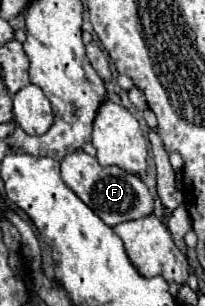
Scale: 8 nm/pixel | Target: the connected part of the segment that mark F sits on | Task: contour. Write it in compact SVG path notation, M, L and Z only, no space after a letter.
M83 150L69 154L61 162L61 178L107 226L145 218L153 212L153 198L137 174L125 172L119 166L101 166L97 158L85 154Z

